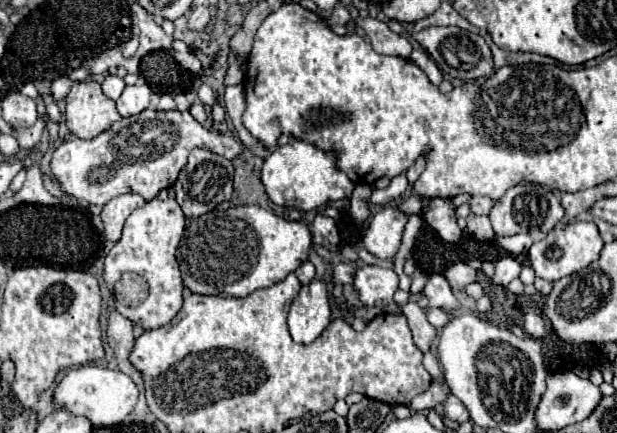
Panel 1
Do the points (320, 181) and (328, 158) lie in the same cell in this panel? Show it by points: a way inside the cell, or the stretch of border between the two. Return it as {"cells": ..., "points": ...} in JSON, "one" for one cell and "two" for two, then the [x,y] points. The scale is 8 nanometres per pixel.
{"cells":"one","points":[[318,178]]}

